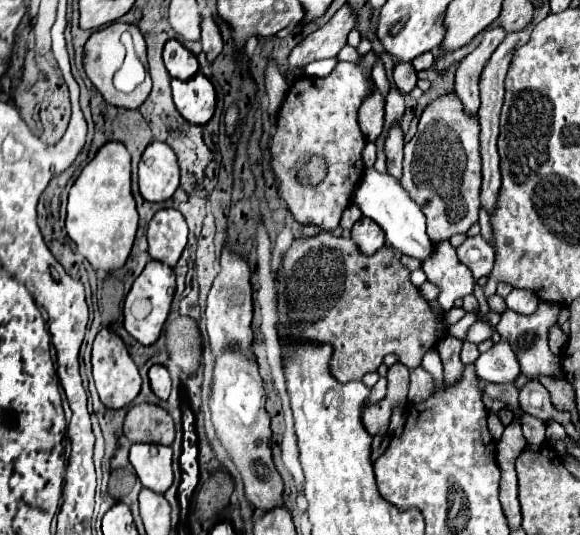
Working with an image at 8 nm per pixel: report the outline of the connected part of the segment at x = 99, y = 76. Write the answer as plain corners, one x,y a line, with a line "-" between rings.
111,23
109,27
105,27
105,29
99,29
99,31
93,31
93,35
87,39
87,43
85,43
85,49
83,49
83,67
85,67
85,73
87,73
87,77
89,77
89,81
97,87
97,91
103,95
103,99
107,101
107,103
111,103
111,105
115,105
115,107
125,107
125,109
137,109
145,99
147,99
147,95
149,95
149,91
151,91
151,79
147,77
137,89
133,89
131,93
121,93
121,91
117,91
115,87
113,87
113,75
121,69
121,65
123,65
123,59
125,59
125,47
121,45
121,35
125,33
125,31
131,31
131,35
133,35
133,41
137,41
137,43
141,43
139,47
139,55
141,55
141,59
145,59
145,53
143,53
143,35
141,35
141,31
139,31
139,27
137,25
129,25
129,23

